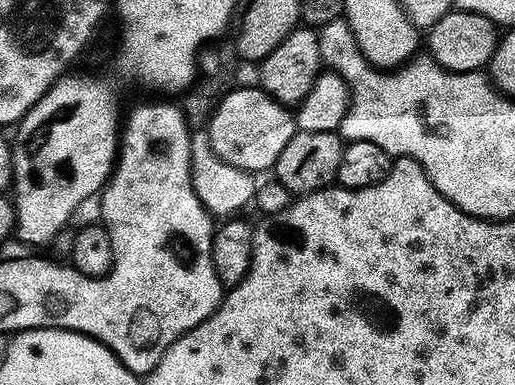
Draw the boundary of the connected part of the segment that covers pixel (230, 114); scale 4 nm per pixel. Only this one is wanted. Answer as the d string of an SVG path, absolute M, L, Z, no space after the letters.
M233 86L215 104L206 123L210 145L222 161L238 169L253 173L271 172L278 161L278 153L286 149L286 141L290 141L297 131L295 114L283 103L274 101L265 91L261 91L259 86L240 86Z

